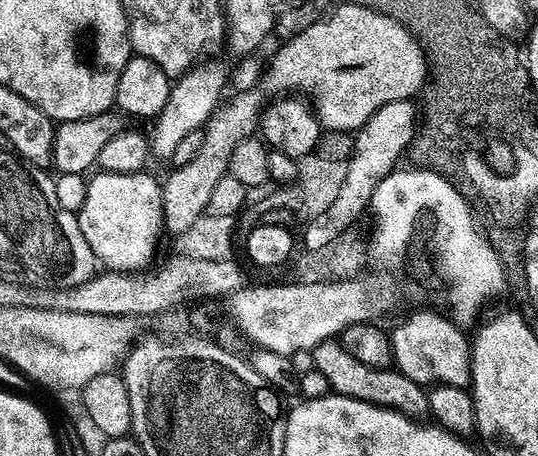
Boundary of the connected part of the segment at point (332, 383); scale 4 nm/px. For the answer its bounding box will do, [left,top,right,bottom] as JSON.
[311,341,429,417]

